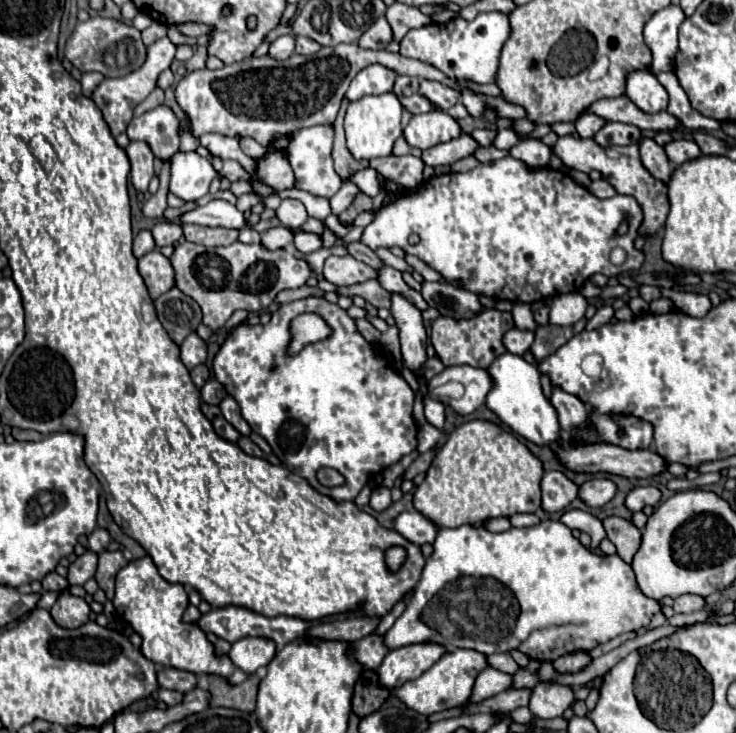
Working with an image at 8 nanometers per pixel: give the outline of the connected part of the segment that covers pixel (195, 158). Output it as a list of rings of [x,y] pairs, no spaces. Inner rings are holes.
[[[176,153],[172,157],[170,191],[184,201],[198,201],[210,189],[212,179],[218,177],[206,157],[198,153]]]

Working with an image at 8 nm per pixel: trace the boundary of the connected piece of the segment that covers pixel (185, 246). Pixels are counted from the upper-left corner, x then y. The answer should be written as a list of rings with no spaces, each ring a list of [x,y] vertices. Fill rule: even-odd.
[[[234,241],[228,247],[204,247],[196,243],[182,243],[174,247],[170,263],[176,273],[176,287],[192,297],[202,309],[202,323],[212,331],[220,329],[234,311],[266,309],[274,295],[282,289],[298,289],[312,275],[304,259],[290,255],[284,249],[270,251],[260,243]]]

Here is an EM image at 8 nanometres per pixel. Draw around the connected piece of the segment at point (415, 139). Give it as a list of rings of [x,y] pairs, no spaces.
[[[430,111],[422,115],[412,115],[410,123],[404,129],[404,139],[410,147],[430,149],[438,143],[446,143],[460,135],[456,119],[444,111]]]

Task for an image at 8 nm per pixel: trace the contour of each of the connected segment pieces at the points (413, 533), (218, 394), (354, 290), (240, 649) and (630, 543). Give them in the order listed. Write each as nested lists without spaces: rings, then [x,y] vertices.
[[[404,511],[396,519],[396,531],[404,535],[410,543],[424,545],[424,543],[434,543],[440,529],[420,511]]]
[[[216,379],[206,381],[206,385],[200,389],[200,393],[208,405],[220,405],[220,401],[226,397],[226,389],[222,389],[222,385]]]
[[[366,281],[362,285],[342,287],[342,289],[338,289],[338,295],[348,295],[348,297],[360,295],[360,297],[364,297],[368,303],[372,303],[378,309],[380,307],[390,309],[390,305],[392,305],[392,293],[386,291],[378,281]]]
[[[244,637],[232,643],[230,659],[244,673],[254,673],[258,667],[264,667],[276,655],[276,643],[266,637]]]
[[[606,517],[604,529],[608,539],[616,545],[618,555],[626,563],[632,563],[634,549],[638,549],[638,541],[640,541],[640,529],[622,517]]]

